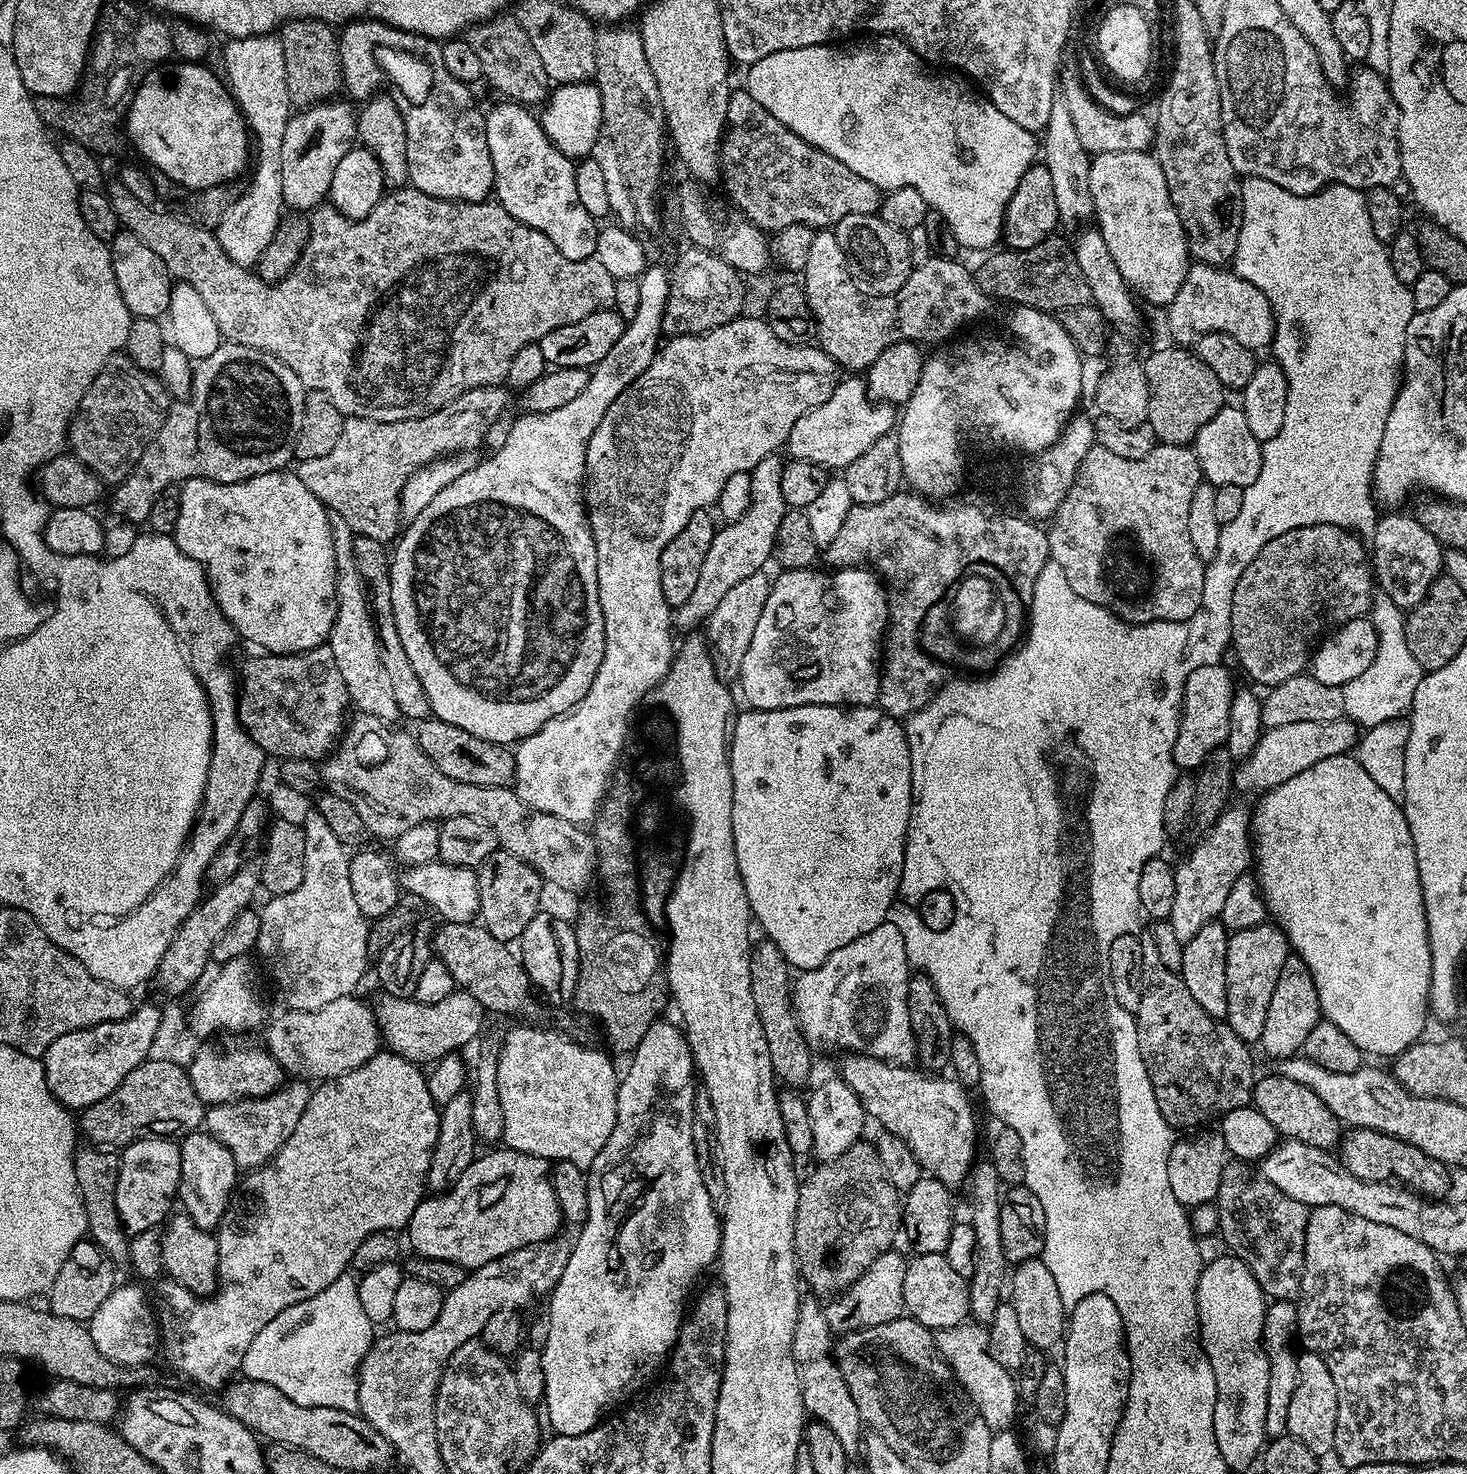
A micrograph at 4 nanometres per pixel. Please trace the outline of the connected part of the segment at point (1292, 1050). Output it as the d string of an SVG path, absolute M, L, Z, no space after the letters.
M1290 954L1282 966L1282 974L1278 974L1278 982L1274 986L1274 995L1270 997L1270 1006L1266 1009L1266 1026L1262 1026L1262 1034L1258 1041L1268 1056L1287 1058L1301 1051L1314 1026L1322 1019L1318 990L1314 986L1314 978L1302 962L1302 958Z

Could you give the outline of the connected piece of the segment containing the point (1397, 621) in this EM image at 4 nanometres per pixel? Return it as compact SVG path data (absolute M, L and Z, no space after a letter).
M1380 594L1373 599L1370 619L1378 634L1378 654L1364 673L1358 674L1358 678L1346 682L1343 687L1344 716L1365 729L1399 716L1407 717L1412 711L1414 690L1418 690L1422 675L1418 662L1414 662L1414 654L1410 654L1410 646L1406 646L1405 609L1398 607L1389 596Z

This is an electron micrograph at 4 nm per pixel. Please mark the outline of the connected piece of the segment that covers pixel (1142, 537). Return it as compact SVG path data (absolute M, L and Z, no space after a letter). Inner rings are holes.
M1157 443L1156 448L1150 450L1150 454L1146 454L1146 458L1138 458L1137 460L1118 458L1118 454L1110 454L1110 450L1099 446L1090 449L1086 458L1082 458L1070 490L1064 495L1064 501L1060 503L1055 516L1051 517L1046 528L1050 558L1054 562L1058 562L1058 566L1062 566L1062 570L1066 574L1066 582L1070 582L1074 594L1078 594L1078 598L1086 598L1086 602L1111 606L1116 615L1122 620L1127 620L1129 624L1145 624L1151 620L1189 620L1200 609L1202 590L1204 589L1204 569L1206 567L1205 561L1200 560L1196 553L1194 528L1190 523L1194 516L1196 488L1201 484L1201 481L1202 473L1196 453L1191 447L1182 444ZM1124 564L1133 564L1132 584L1120 580L1112 588L1112 576L1127 574L1128 568Z

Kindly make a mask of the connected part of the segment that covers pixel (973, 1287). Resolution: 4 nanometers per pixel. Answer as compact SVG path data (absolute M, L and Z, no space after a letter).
M991 1162L977 1163L967 1181L968 1196L972 1199L972 1217L970 1223L976 1238L976 1258L974 1274L968 1280L970 1290L970 1316L976 1322L991 1322L994 1310L1002 1303L1006 1292L1006 1281L1010 1276L1010 1265L1002 1250L1002 1222L1000 1221L1000 1202L1002 1199L1002 1181L996 1167Z

